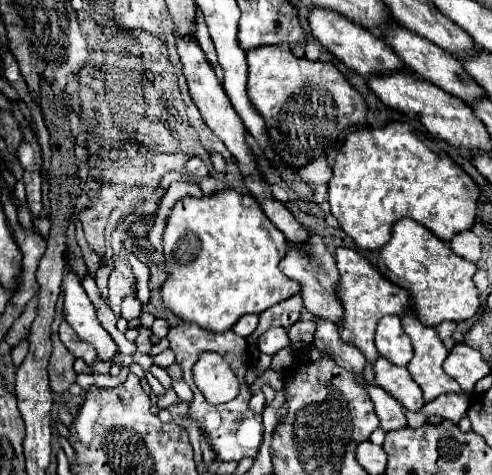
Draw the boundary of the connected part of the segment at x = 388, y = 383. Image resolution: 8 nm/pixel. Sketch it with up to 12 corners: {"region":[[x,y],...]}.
{"region":[[374,360],[376,384],[416,412],[424,406],[422,390],[406,366]]}

